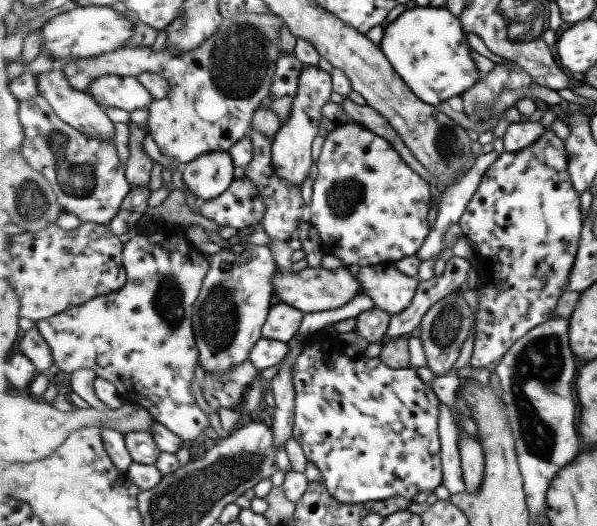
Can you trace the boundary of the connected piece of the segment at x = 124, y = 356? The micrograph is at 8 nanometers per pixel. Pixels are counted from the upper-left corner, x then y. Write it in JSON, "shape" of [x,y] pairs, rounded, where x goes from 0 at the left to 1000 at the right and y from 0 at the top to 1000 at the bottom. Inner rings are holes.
{"shape":[[[275,424],[260,439],[245,441],[241,452],[226,451],[208,462],[206,496],[214,532],[204,549],[156,567],[134,582],[121,584],[59,616],[79,646],[92,681],[94,700],[119,709],[134,700],[152,700],[164,717],[188,724],[211,766],[248,779],[258,800],[273,804],[308,840],[323,838],[352,812],[350,779],[340,768],[322,724],[333,688],[333,660],[328,658],[323,601],[353,498],[318,471],[312,452],[298,449]]]}

